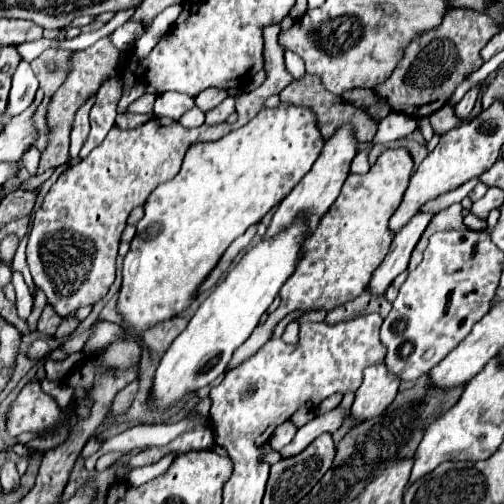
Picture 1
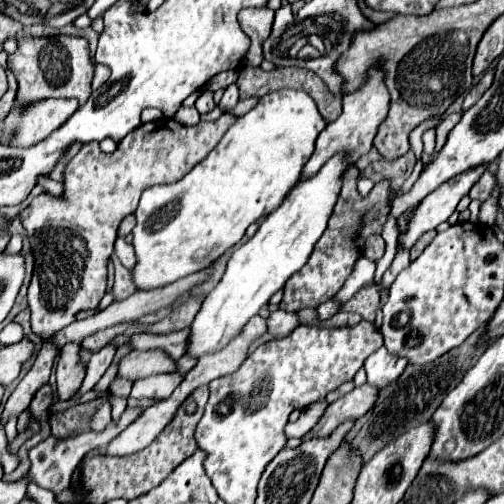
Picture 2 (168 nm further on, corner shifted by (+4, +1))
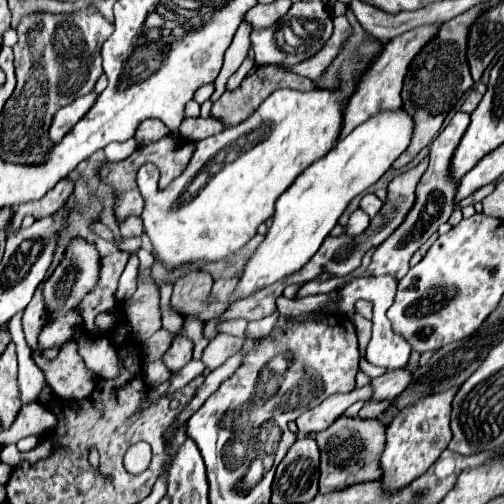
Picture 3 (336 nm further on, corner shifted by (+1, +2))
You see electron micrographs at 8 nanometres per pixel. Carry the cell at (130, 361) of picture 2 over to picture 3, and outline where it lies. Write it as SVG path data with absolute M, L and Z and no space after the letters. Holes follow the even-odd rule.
M178 336L170 344L170 348L164 352L162 362L170 372L178 372L180 368L184 368L184 364L188 364L188 360L192 360L192 348L194 348L192 340Z

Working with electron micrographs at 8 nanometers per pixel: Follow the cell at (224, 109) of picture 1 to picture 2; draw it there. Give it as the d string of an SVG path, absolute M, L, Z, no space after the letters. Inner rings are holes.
M233 83L233 85L229 85L229 87L225 89L225 93L223 93L223 97L221 97L219 107L221 107L221 111L227 111L227 109L235 107L235 103L237 103L237 101L239 101L239 89L237 89L237 85Z

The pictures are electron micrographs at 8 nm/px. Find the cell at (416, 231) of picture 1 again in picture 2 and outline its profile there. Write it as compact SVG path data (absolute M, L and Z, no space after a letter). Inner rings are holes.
M481 165L477 169L469 169L453 179L449 179L445 185L437 187L425 201L421 201L415 207L415 213L409 221L409 231L401 235L401 243L405 249L409 249L425 231L435 229L439 223L447 221L457 203L471 191L471 187L481 179L481 175L487 171L487 165Z

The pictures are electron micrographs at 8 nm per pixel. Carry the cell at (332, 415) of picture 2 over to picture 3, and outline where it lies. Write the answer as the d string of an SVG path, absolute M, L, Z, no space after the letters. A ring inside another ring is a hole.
M404 368L402 370L394 370L394 372L386 372L386 374L378 376L378 378L374 378L370 382L372 398L368 400L368 404L370 402L382 402L382 400L388 400L388 402L394 400L408 386L410 380L412 380L412 376Z

